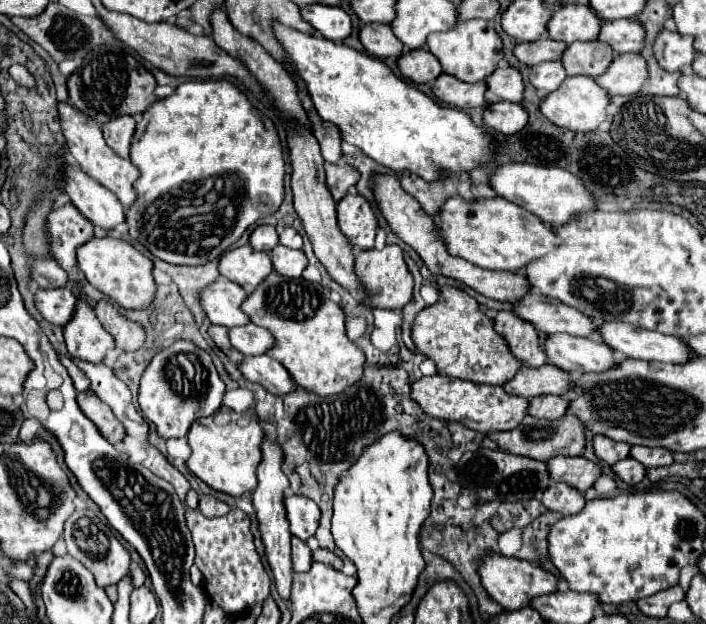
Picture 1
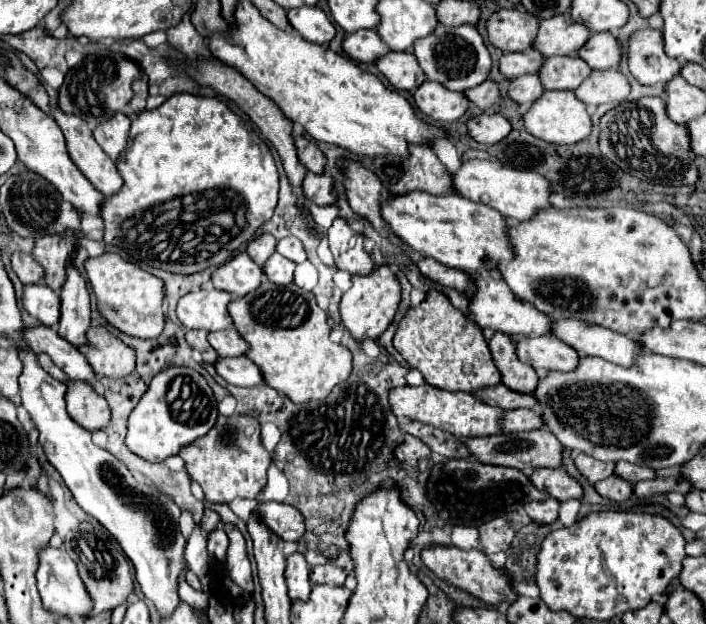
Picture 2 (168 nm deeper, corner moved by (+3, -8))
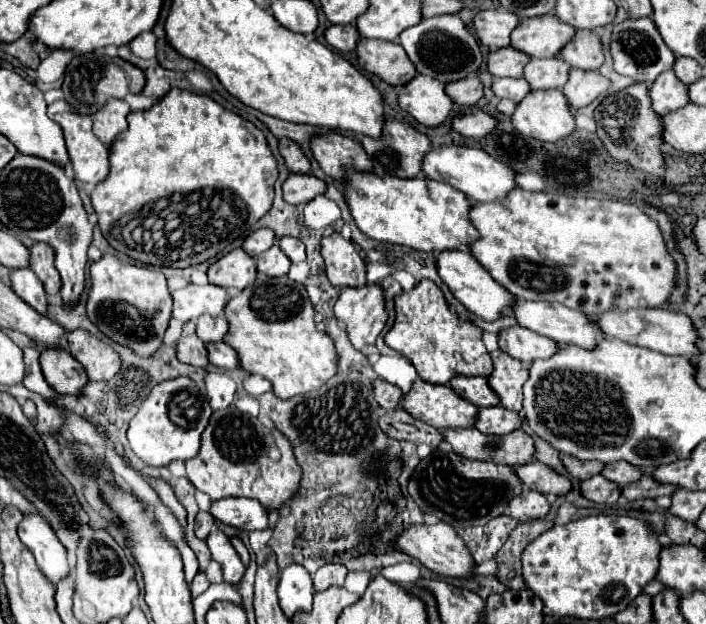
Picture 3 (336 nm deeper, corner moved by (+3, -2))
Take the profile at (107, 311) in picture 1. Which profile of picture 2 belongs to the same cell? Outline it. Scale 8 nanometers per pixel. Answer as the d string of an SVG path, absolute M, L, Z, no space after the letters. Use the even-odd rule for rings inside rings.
M92 325L88 329L88 345L80 351L86 355L94 373L100 377L122 377L134 371L134 349L126 347L106 327Z

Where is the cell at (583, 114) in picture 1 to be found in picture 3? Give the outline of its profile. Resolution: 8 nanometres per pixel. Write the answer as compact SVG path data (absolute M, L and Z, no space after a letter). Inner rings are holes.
M560 89L530 91L510 119L522 135L540 141L558 141L574 131L574 117Z

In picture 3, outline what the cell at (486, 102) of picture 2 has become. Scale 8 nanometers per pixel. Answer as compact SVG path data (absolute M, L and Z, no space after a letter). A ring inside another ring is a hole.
M470 75L470 77L464 77L462 81L454 81L446 85L446 93L452 97L454 103L466 105L466 107L476 105L484 97L482 83L476 75Z

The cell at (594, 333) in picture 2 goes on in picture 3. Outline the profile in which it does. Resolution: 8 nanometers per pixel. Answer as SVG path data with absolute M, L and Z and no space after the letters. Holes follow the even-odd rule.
M514 301L514 309L512 309L514 319L518 321L520 327L526 329L534 329L534 333L540 333L544 337L550 337L552 341L556 341L558 345L578 345L584 349L594 349L594 345L598 343L598 339L602 339L602 331L598 331L594 327L594 323L590 323L590 319L576 311L576 309L568 309L564 305L558 303L546 303L546 301Z

